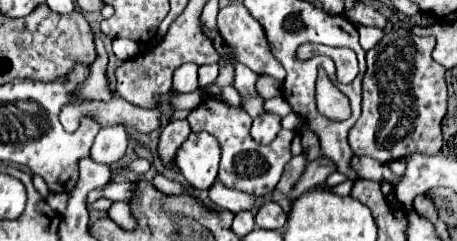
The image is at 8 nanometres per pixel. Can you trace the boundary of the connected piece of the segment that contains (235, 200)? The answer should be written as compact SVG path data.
M215 181L209 189L209 199L213 201L215 207L219 209L225 209L225 211L231 211L231 213L239 213L239 211L251 211L253 209L253 203L255 203L255 197L251 195L245 195L245 193L239 193L239 191L231 191L227 189L221 181Z

